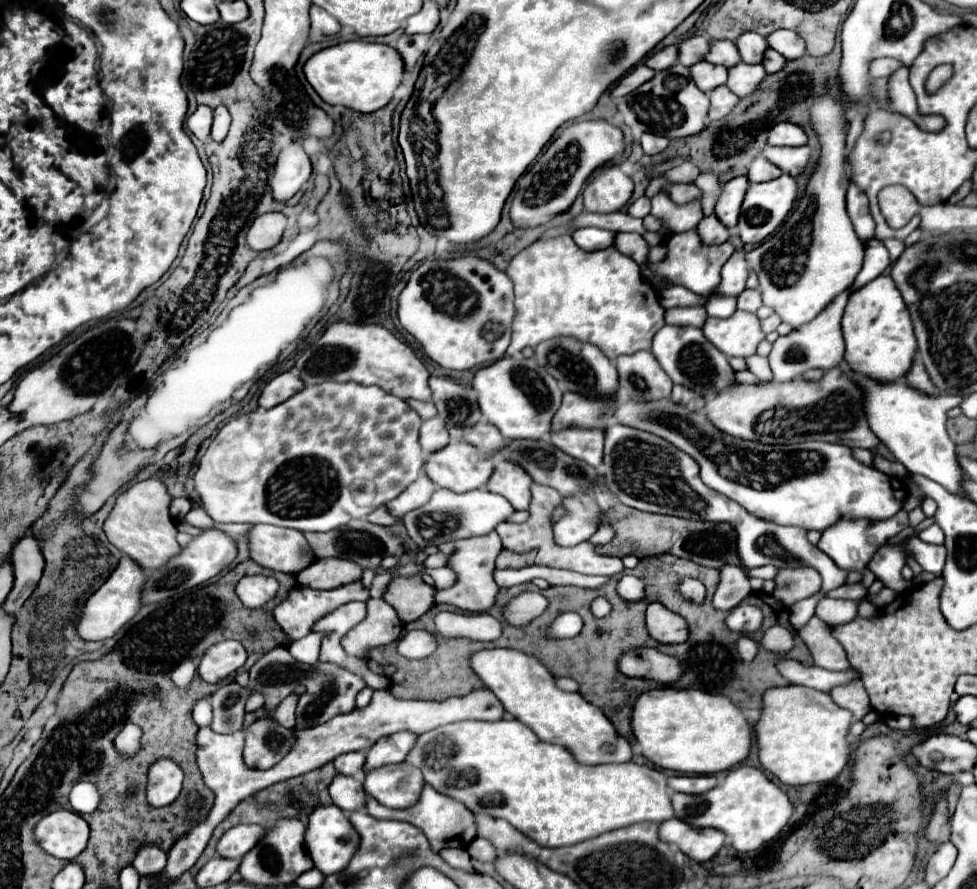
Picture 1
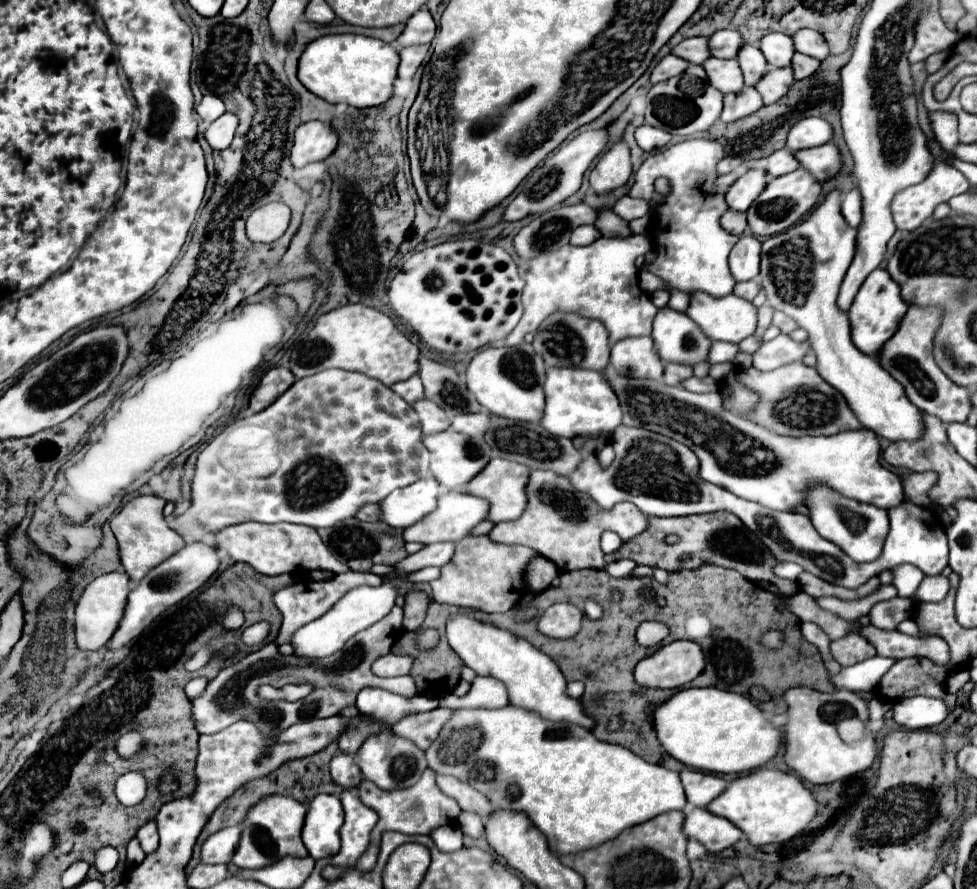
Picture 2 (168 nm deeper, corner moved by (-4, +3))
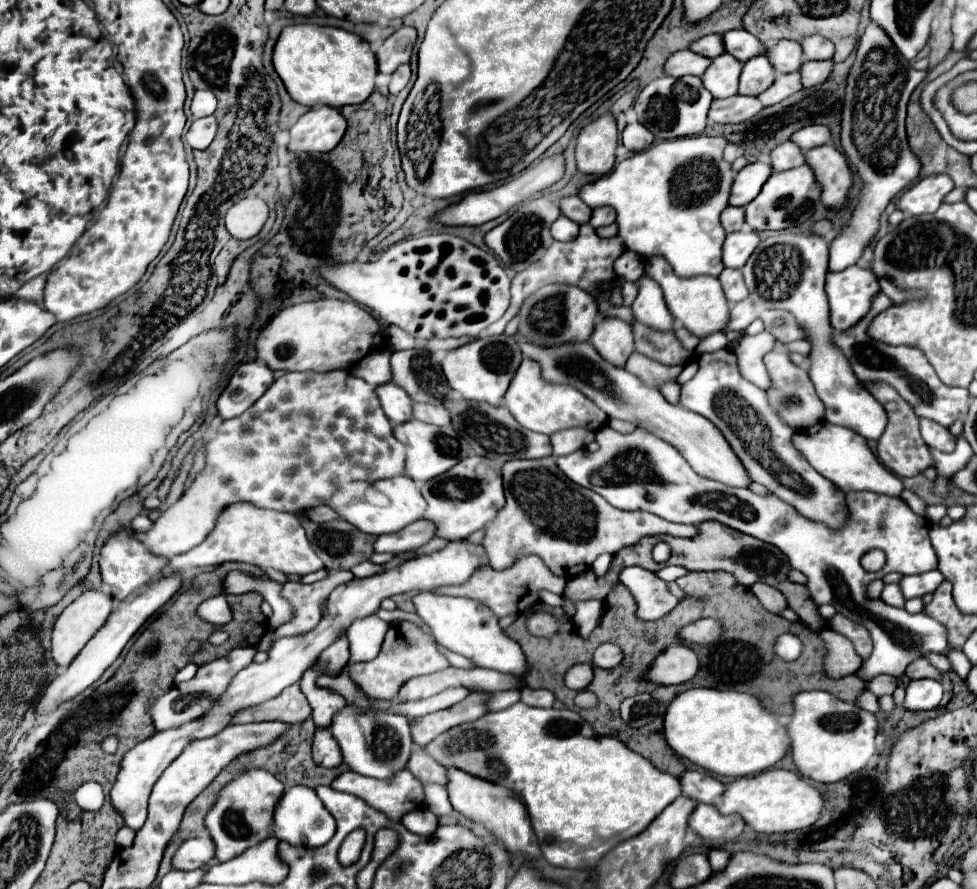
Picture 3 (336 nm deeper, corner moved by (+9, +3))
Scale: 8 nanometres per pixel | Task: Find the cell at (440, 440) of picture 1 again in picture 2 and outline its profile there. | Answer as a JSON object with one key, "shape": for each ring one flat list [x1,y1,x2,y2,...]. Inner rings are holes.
{"shape":[[416,400,412,404,412,408,416,410,416,414,420,416,420,424,422,424,422,434,434,434,434,432,442,432,446,428,450,428,450,420,444,414,444,410,440,410,440,406,432,404,432,400]]}

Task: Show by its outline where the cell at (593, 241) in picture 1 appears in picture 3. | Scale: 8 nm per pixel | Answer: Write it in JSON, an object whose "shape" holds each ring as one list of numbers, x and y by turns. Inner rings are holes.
{"shape":[[561,216,553,226,551,226,551,234,555,240,561,242,569,242,575,240,575,236,579,234,579,226,573,220,567,220,567,216]]}

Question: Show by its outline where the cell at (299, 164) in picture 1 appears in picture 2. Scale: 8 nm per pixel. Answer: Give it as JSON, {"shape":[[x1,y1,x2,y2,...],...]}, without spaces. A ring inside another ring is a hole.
{"shape":[[312,120,306,124,300,124,296,128,296,138,292,146,292,166,302,168,310,162,328,158,338,146,338,132,320,120]]}

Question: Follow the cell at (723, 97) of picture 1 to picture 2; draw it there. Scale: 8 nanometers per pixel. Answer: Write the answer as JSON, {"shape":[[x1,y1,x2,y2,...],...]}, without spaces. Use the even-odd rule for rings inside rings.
{"shape":[[744,88,738,94,726,94,724,96,724,110,720,120,722,122,734,122,740,118,746,118,754,112,758,112,764,106,762,96,756,92,756,88]]}

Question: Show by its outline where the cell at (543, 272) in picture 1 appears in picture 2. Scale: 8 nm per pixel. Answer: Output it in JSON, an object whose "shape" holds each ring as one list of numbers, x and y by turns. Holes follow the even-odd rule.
{"shape":[[632,234,626,238,598,238,588,246,566,244,556,252,520,262,518,270,526,286,522,292,524,314,518,326,506,336,508,346,524,342,526,332,536,332,542,320,552,312,578,312,580,316,600,320,608,334,610,344,628,336,650,336,652,320,658,308,650,302,648,294,638,286,638,272,634,260,652,248,648,234]]}

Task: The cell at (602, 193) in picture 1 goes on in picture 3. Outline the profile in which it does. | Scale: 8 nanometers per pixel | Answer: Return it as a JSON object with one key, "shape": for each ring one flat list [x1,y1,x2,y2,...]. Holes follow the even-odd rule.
{"shape":[[607,112,587,124,577,138,577,170,589,176,605,176,615,166,617,126,615,118]]}

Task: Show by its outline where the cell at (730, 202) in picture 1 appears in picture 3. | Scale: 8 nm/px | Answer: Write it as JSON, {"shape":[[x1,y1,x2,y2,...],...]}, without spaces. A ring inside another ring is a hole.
{"shape":[[763,162,747,164,733,180,729,204,731,206,745,206,749,204,761,190,761,186,767,182,771,174,771,166]]}

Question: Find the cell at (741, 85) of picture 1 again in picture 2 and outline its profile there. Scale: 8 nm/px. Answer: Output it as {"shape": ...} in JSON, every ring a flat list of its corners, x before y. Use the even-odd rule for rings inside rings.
{"shape":[[772,68,766,76,756,84,756,90,762,94,764,104,774,104,782,96,788,94,788,88,796,82,792,76,792,68]]}

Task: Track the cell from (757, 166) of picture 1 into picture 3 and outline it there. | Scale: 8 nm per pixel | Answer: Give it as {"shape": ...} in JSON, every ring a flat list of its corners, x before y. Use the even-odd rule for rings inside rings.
{"shape":[[783,142,771,152,771,168,773,170,789,170,789,168,795,168,801,164,805,164,803,150,791,142]]}

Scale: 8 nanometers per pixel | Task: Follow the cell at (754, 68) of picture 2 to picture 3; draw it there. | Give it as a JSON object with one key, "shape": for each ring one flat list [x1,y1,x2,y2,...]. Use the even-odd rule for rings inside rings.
{"shape":[[765,54,753,56,751,60,747,60,743,64,743,72,739,78,739,94,757,96,759,92,767,90,773,84,775,76,777,76,777,72,775,72,775,68,771,68]]}

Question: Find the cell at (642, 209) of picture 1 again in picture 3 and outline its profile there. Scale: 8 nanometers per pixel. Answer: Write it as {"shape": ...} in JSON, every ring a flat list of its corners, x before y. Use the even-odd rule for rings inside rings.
{"shape":[[601,206,593,210,593,218,591,218,591,226,599,228,599,226,607,226,613,224,617,218,617,212,611,206]]}

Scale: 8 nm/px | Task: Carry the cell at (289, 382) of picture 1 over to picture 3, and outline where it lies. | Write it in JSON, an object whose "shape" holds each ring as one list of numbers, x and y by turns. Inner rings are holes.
{"shape":[[263,362,241,364,217,400,217,414,225,420,243,414,265,394,273,380,273,372]]}

